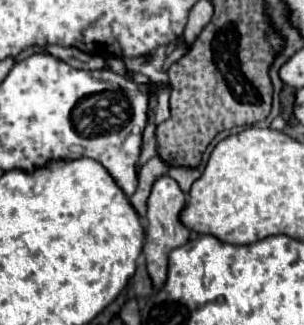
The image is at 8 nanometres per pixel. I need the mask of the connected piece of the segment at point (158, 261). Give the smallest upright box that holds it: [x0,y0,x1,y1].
[144,175,190,289]

